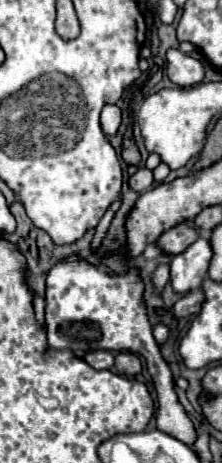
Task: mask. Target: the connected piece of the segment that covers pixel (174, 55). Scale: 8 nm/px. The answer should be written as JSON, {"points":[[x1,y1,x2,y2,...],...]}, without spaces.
{"points":[[172,48,166,52,166,74,178,86,194,86,202,82,204,68,196,58]]}

